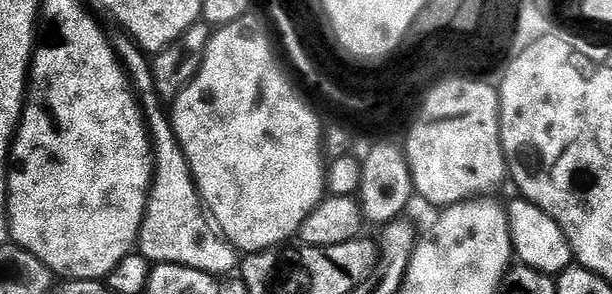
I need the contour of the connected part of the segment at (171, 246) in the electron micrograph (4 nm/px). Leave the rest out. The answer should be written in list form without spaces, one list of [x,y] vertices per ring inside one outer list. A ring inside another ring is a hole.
[[[149,93],[142,99],[142,115],[154,148],[154,174],[151,191],[144,208],[144,219],[140,222],[138,251],[153,264],[177,263],[190,269],[202,269],[217,277],[224,277],[227,271],[235,272],[238,267],[238,252],[217,228],[210,222],[200,196],[195,192],[196,182],[184,156],[176,134],[172,132],[169,116],[162,108],[161,100]],[[189,191],[189,195],[184,195]]]

